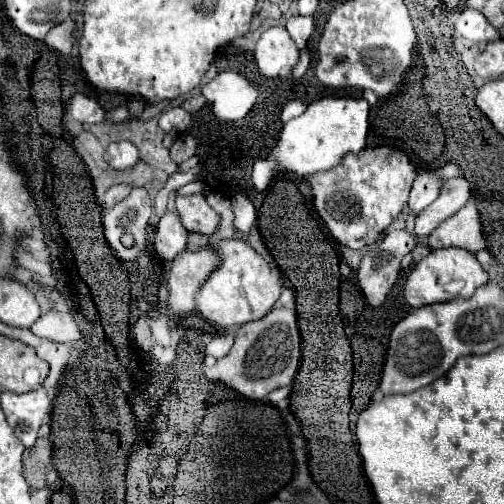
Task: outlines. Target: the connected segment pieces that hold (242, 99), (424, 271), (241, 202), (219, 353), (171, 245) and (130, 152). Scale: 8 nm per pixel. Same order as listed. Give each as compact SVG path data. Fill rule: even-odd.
M222 71L202 87L202 95L212 105L212 111L220 121L240 121L254 107L258 91L244 75Z
M460 247L436 249L436 251L430 251L424 259L420 259L414 265L404 285L404 299L408 301L410 307L424 307L432 303L450 301L456 297L470 297L476 291L476 287L486 285L486 281L488 281L488 273L478 263L474 253Z
M238 193L232 197L232 211L236 215L234 219L234 227L242 233L242 235L248 235L254 219L256 219L256 209L250 201L250 197L246 193Z
M232 333L214 335L212 341L206 345L206 353L212 355L212 357L216 357L216 359L220 359L220 357L224 357L230 351L232 343L234 343L234 335Z
M166 211L156 227L154 249L164 261L172 261L178 253L186 251L188 231L182 227L176 213Z
M130 141L110 143L104 151L104 161L110 165L110 169L132 169L138 163L138 159L140 153Z

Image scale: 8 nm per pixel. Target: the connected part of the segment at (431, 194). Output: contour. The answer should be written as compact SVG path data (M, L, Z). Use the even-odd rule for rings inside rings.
M432 169L420 171L420 173L416 175L416 179L414 179L408 207L410 207L414 213L420 213L424 207L428 207L428 205L438 197L442 183L444 183L444 181L442 181L442 177L436 175L436 171L432 171Z

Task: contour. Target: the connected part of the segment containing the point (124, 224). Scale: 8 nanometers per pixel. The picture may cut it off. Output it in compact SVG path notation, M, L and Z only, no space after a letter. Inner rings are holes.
M134 189L128 199L124 199L122 203L114 205L104 213L102 221L104 221L106 239L110 247L114 247L120 259L134 261L138 259L140 251L146 247L146 229L148 229L150 213L152 213L152 201L146 189ZM124 233L134 235L134 247L126 249L120 243L120 237Z

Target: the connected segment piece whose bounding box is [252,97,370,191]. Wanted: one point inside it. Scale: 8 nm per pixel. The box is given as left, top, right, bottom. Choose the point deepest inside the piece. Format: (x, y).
(331, 127)

